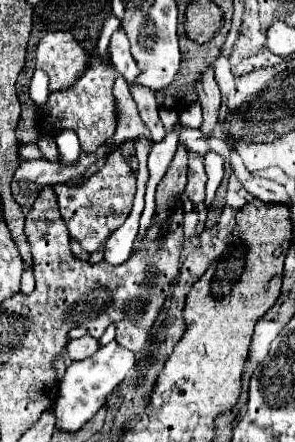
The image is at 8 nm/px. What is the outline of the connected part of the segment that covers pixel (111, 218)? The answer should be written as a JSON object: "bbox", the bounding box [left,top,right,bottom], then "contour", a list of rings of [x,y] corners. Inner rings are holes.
{"bbox":[53,148,135,254],"contour":[[[115,148],[111,150],[105,166],[99,172],[95,172],[91,178],[83,180],[81,184],[67,186],[67,188],[63,188],[63,184],[57,184],[53,186],[53,190],[55,190],[57,204],[69,228],[71,238],[75,238],[83,246],[83,250],[93,254],[103,248],[109,234],[117,230],[129,216],[133,196],[135,196],[135,174],[125,164],[121,150]]]}

